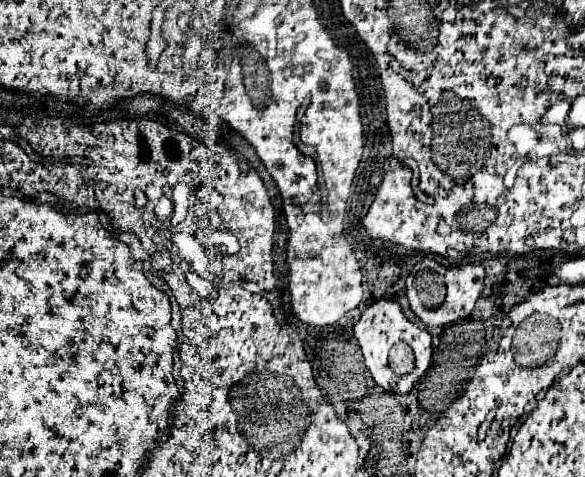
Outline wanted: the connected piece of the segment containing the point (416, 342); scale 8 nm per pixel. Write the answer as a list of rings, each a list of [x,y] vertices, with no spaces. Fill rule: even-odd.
[[[378,299],[370,307],[366,307],[360,321],[354,325],[354,337],[360,343],[362,355],[366,359],[366,365],[368,365],[374,381],[384,389],[392,389],[394,393],[408,393],[412,389],[412,385],[428,369],[430,359],[432,359],[432,335],[428,333],[426,327],[418,327],[418,325],[410,323],[406,319],[402,307],[392,299]],[[398,341],[406,341],[408,345],[412,345],[414,355],[416,355],[416,365],[412,369],[412,373],[408,373],[408,375],[394,375],[394,371],[388,367],[388,361],[386,361],[388,349]]]

